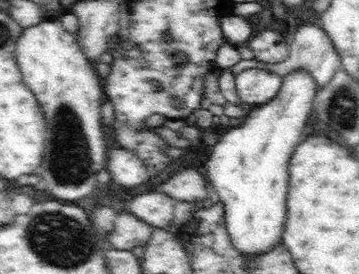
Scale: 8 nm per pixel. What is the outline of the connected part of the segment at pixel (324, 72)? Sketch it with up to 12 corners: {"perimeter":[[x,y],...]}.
{"perimeter":[[301,24],[288,58],[266,64],[242,59],[234,76],[252,66],[285,75],[304,67],[318,87],[340,67],[330,38],[316,24]]}

